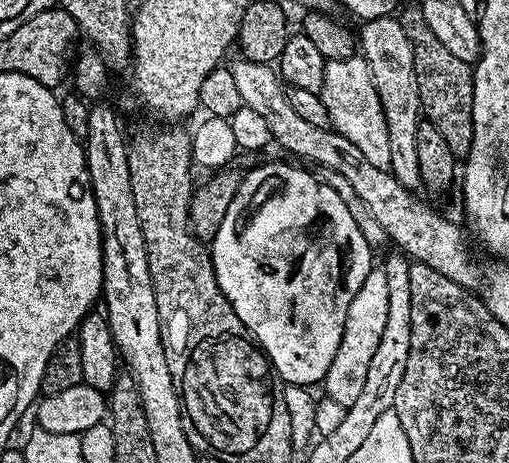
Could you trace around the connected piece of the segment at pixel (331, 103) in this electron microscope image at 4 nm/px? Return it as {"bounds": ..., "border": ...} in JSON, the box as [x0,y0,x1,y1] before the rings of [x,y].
{"bounds":[320,55,390,168],"border":[[[355,55],[348,59],[336,59],[326,62],[324,71],[324,87],[320,94],[324,107],[328,107],[330,125],[344,139],[352,139],[356,147],[360,147],[360,155],[371,161],[375,167],[390,168],[390,160],[386,155],[374,153],[374,145],[386,151],[389,147],[388,131],[382,105],[378,101],[377,91],[374,90],[369,64],[362,55]]]}

